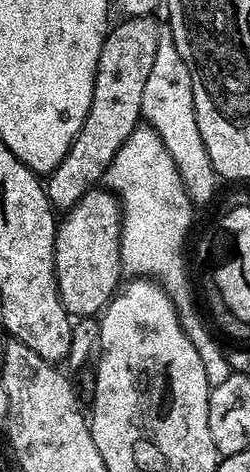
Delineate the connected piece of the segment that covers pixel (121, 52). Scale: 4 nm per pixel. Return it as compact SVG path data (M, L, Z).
M152 16L146 18L125 17L120 21L124 22L118 23L117 26L115 23L104 37L102 52L98 56L96 75L94 76L94 96L90 100L86 120L82 124L78 136L72 142L70 152L66 152L62 164L58 164L58 168L52 170L46 178L48 201L60 212L71 210L74 203L82 200L82 196L86 196L86 192L93 189L103 179L118 148L122 148L122 144L126 144L126 140L142 122L142 96L157 51L159 25L157 19Z

